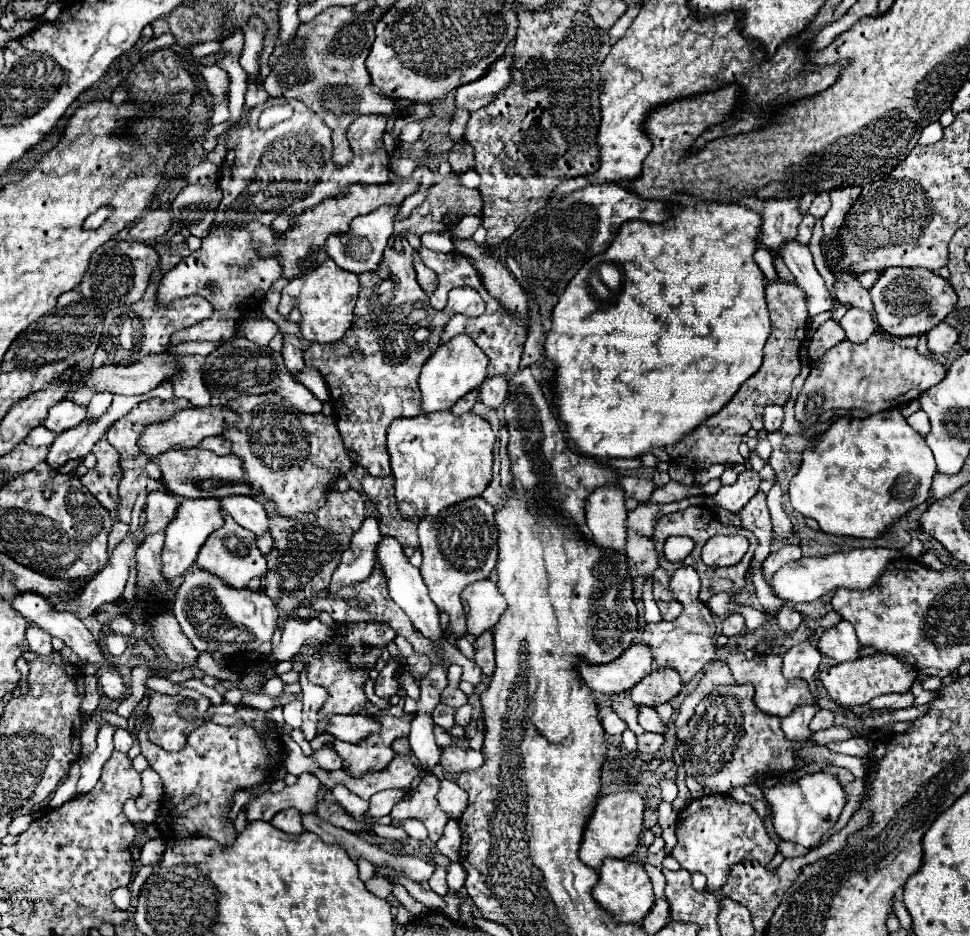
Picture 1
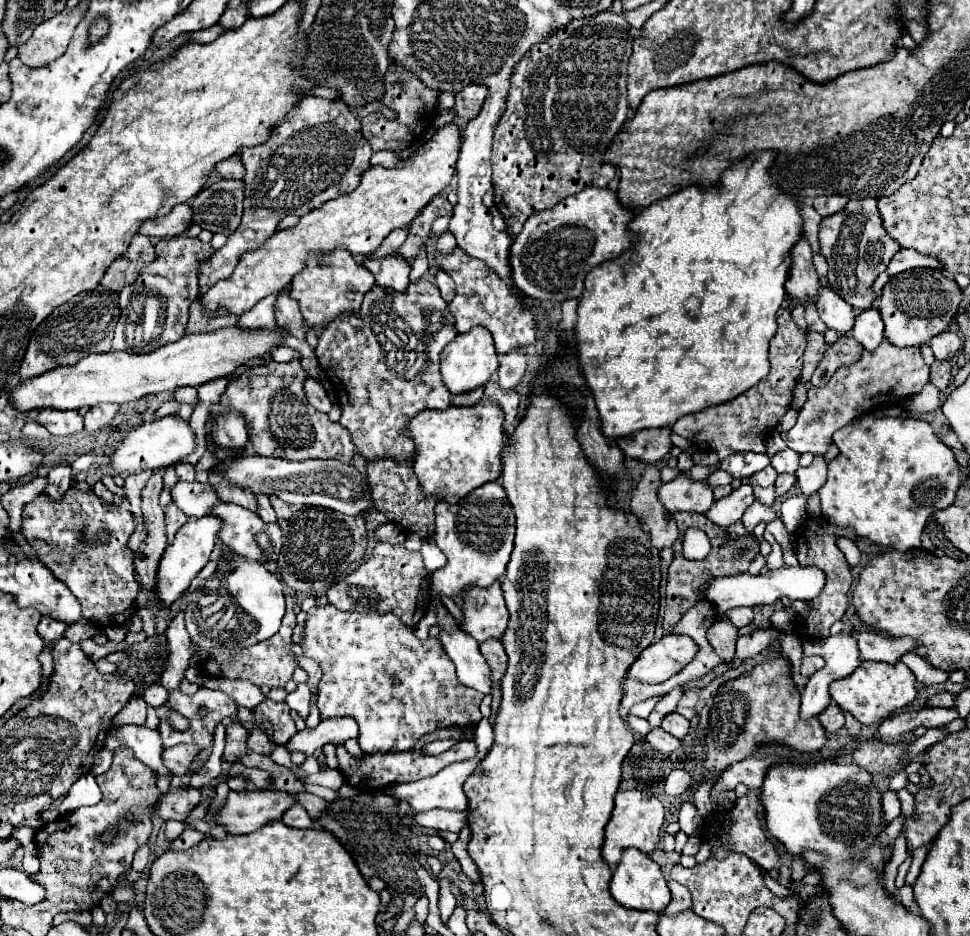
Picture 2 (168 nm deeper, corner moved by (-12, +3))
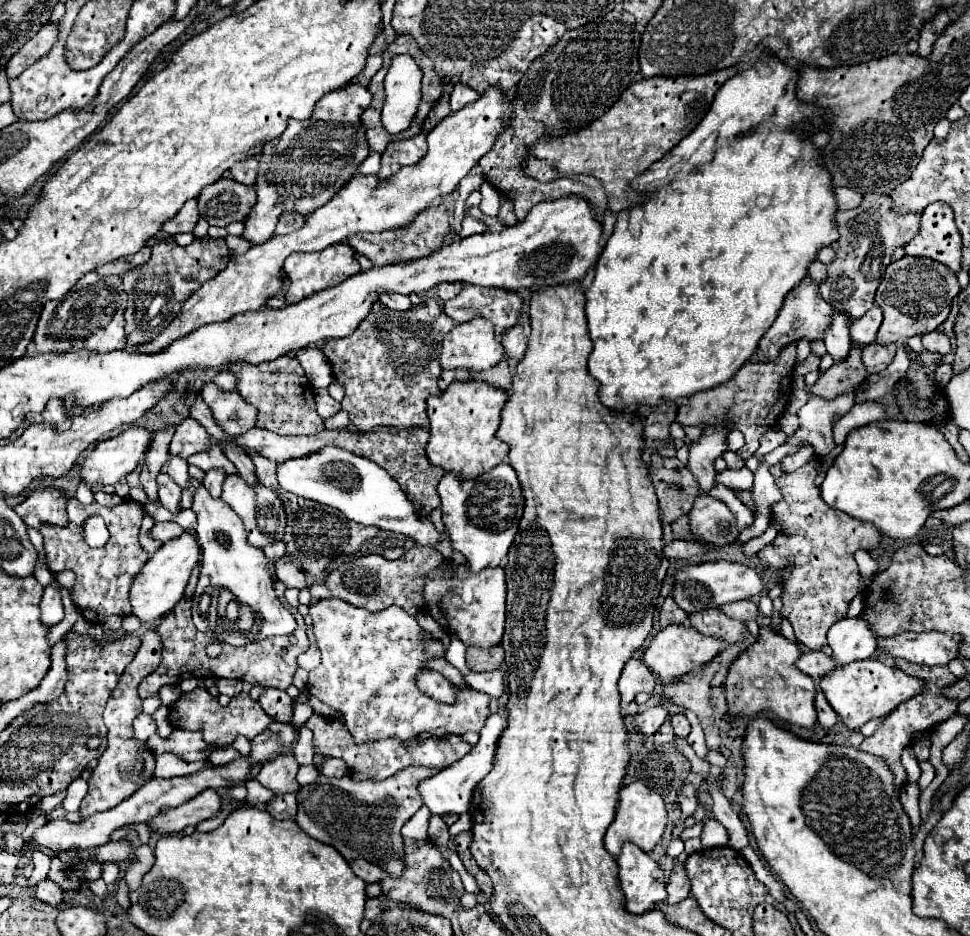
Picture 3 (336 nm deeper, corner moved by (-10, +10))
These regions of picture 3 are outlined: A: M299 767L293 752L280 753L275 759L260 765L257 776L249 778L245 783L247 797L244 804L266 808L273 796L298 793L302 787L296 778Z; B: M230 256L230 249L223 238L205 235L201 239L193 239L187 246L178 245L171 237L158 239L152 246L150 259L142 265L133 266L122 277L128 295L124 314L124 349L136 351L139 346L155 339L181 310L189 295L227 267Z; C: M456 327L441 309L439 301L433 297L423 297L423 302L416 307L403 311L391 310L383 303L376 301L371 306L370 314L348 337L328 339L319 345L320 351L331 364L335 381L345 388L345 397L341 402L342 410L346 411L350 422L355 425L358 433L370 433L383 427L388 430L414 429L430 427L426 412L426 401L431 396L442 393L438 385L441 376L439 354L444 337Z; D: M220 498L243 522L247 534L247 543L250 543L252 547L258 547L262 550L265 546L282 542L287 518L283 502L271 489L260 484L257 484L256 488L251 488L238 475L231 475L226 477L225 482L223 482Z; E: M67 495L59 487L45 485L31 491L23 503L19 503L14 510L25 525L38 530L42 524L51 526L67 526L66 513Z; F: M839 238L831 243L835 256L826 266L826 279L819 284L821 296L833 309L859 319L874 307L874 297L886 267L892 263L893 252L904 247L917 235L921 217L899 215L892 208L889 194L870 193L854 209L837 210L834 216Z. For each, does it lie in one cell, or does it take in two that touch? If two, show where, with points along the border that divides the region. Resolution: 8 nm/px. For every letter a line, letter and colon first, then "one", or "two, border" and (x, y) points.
A: two, border (254, 777), (264, 786), (274, 795)
B: one
C: one
D: one
E: one
F: one

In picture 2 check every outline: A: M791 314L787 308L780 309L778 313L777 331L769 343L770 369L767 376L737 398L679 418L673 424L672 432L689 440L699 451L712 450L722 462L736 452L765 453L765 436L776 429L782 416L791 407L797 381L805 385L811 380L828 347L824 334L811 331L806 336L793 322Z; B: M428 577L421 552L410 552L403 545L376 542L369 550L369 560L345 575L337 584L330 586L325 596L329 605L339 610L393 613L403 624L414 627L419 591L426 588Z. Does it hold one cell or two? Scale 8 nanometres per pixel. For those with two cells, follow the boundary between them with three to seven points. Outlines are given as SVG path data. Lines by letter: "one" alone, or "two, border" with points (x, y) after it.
A: two, border (806, 336), (802, 358), (798, 380)
B: one

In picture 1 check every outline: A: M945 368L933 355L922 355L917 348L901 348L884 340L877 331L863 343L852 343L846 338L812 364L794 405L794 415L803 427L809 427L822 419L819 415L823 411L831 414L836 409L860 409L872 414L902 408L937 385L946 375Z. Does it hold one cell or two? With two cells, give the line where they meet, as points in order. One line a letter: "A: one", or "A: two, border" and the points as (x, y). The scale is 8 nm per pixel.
A: one

